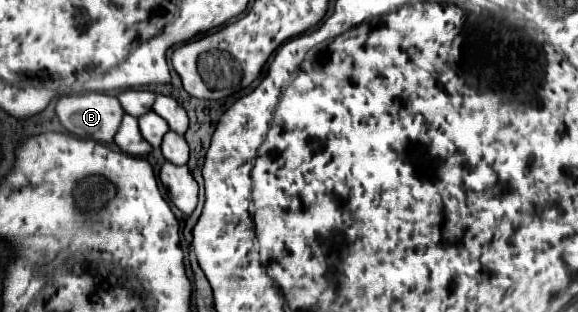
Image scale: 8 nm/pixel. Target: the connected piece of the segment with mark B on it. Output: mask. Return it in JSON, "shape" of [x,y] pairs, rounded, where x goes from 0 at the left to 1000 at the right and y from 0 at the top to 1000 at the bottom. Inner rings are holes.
{"shape":[[[145,295],[145,301],[128,301],[128,308],[104,308],[97,321],[97,372],[118,423],[125,423],[138,442],[159,442],[159,449],[190,462],[208,404],[215,353],[211,353],[208,327],[201,321],[201,308],[194,308],[194,301]]]}

